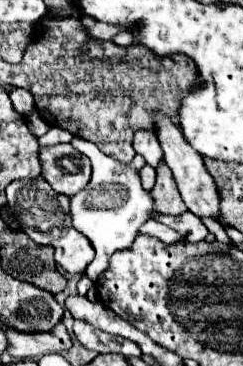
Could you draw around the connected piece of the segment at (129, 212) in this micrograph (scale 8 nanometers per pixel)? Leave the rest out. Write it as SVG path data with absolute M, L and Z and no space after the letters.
M51 127L47 135L39 139L41 145L57 145L57 143L71 143L80 153L86 155L92 165L92 175L87 187L71 197L71 225L83 233L91 247L95 249L95 259L87 267L87 275L91 281L97 281L97 277L107 269L109 257L119 251L131 247L133 239L139 233L139 227L149 219L149 213L153 211L153 199L151 193L147 193L141 187L141 179L137 175L137 169L143 167L139 161L131 161L129 165L123 165L107 155L103 155L98 147L87 140L71 135L69 131L61 127Z

